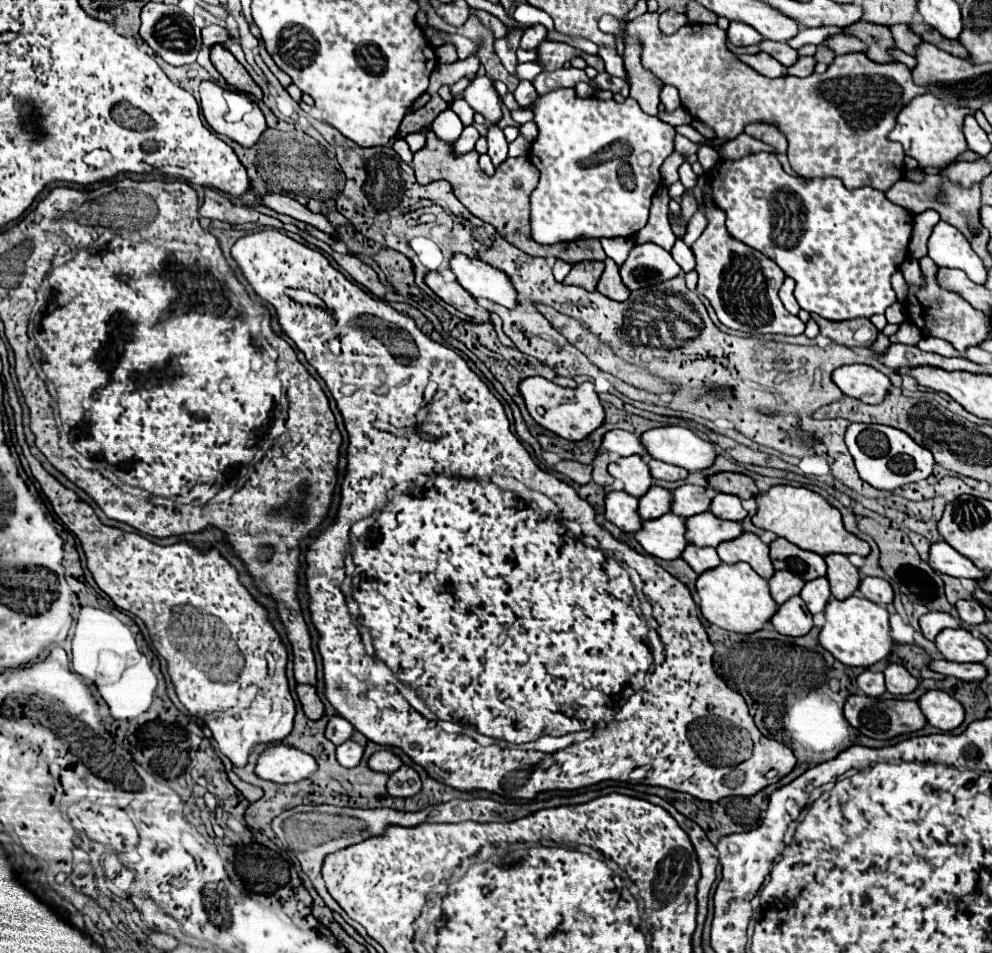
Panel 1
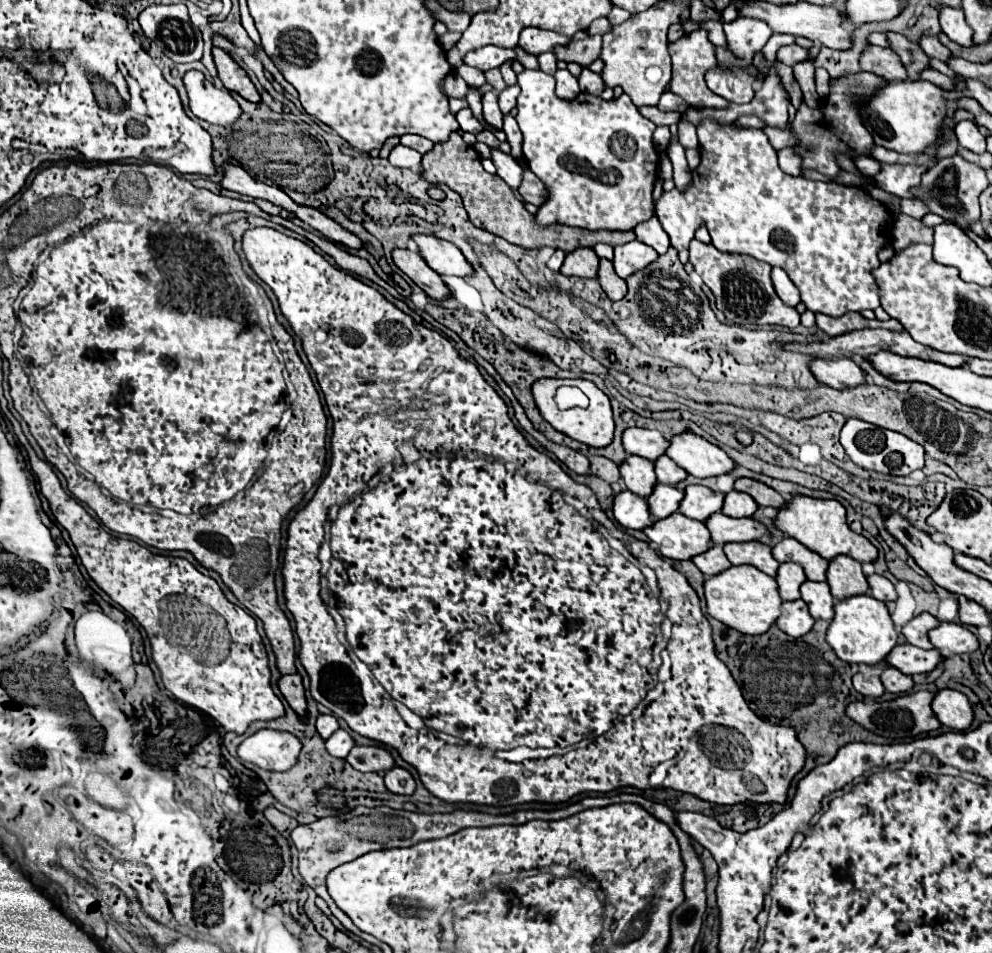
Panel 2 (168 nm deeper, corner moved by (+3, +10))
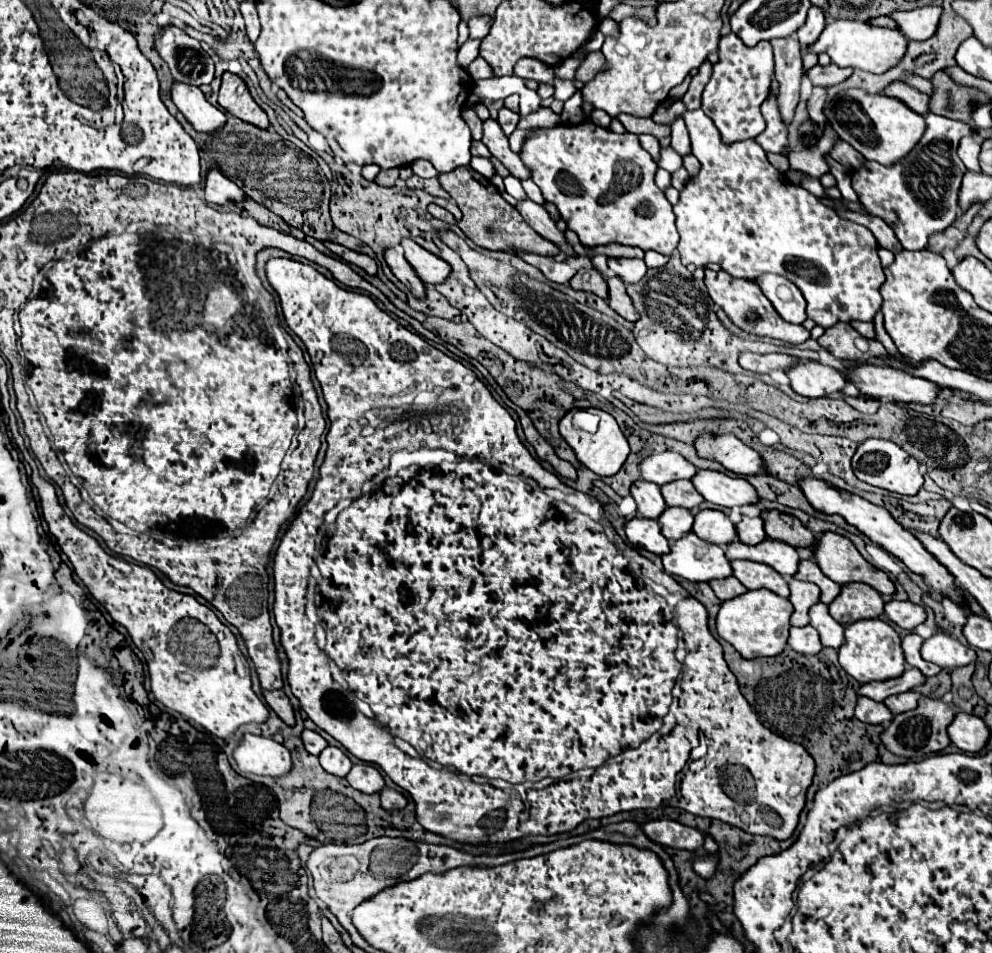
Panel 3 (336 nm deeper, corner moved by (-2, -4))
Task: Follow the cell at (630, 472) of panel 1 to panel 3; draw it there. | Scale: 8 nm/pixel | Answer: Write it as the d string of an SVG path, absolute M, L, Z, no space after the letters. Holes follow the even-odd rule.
M647 480L635 482L635 486L631 486L631 496L635 498L637 512L643 518L657 520L663 514L663 510L667 508L667 504L663 502L661 490L657 486L651 486L651 482L647 482Z

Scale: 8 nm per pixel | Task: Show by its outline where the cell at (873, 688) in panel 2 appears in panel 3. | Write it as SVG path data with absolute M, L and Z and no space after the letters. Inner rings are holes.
M859 698L855 706L855 718L865 724L885 724L893 720L893 714L891 710L887 710L885 704L875 704L867 698Z

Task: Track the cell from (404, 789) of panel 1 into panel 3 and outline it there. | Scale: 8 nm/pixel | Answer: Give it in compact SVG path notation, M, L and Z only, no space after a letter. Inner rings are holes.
M383 788L379 794L381 794L381 808L383 808L383 810L393 812L393 810L405 808L405 804L407 804L405 796L403 796L401 792L393 790L393 788Z

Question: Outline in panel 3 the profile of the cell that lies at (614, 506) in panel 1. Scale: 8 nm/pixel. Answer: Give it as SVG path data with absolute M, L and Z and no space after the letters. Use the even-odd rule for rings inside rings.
M637 516L625 524L625 534L631 544L643 546L653 554L661 556L661 554L669 552L669 542L661 534L661 526L657 524L657 520Z

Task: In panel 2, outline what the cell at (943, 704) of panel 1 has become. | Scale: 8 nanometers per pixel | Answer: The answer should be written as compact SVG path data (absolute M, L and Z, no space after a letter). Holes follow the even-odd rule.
M938 690L932 700L932 710L936 718L952 730L966 730L972 722L972 706L958 690Z

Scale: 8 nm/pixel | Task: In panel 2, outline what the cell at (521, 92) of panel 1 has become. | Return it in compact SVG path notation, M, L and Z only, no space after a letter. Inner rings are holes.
M514 84L514 86L506 86L506 88L498 94L500 110L502 110L504 114L508 114L508 112L516 106L516 98L518 98L518 84Z

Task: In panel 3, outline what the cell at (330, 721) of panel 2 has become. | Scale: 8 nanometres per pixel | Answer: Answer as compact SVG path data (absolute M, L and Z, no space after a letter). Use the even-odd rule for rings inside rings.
M303 730L303 732L301 732L301 740L303 740L305 750L307 750L309 754L315 754L315 756L327 746L325 738L321 738L321 736L319 736L317 732L313 732L313 730Z

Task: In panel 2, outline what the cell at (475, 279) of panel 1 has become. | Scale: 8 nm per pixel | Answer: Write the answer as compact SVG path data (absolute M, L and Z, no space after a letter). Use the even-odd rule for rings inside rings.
M424 234L414 236L414 240L426 264L438 274L450 274L450 276L462 276L462 278L474 274L474 266L464 258L462 250L452 242L436 236L424 236Z

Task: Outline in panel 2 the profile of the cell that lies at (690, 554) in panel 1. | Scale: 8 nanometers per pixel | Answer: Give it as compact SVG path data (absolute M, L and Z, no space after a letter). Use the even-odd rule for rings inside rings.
M710 546L706 552L694 556L692 562L694 562L694 564L702 570L702 574L706 574L706 576L714 576L714 574L718 574L718 572L722 572L722 570L726 570L726 568L732 566L720 546Z

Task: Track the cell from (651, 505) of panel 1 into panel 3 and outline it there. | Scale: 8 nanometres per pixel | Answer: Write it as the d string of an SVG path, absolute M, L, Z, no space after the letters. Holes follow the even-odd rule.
M667 508L657 522L659 522L661 532L665 534L667 540L679 540L681 536L691 532L691 528L693 528L693 514L691 514L691 510Z

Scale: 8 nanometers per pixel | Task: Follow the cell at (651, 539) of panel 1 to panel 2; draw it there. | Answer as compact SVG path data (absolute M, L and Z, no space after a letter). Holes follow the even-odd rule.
M680 512L656 520L644 534L658 546L662 556L672 560L688 560L710 548L710 532L704 522L692 520Z

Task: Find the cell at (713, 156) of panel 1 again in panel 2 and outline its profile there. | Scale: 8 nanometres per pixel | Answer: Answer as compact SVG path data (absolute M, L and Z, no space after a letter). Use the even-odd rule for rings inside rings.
M684 120L678 122L678 138L684 148L698 148L698 136L696 128L692 124L686 124Z

